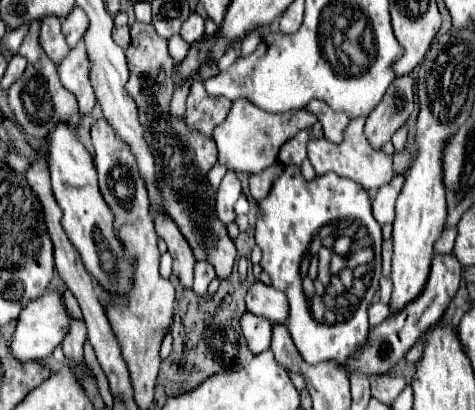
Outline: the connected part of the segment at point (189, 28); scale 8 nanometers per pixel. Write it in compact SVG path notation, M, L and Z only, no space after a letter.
M192 13L192 15L182 23L180 35L182 35L188 43L202 39L202 37L204 37L204 19L202 19L198 13Z

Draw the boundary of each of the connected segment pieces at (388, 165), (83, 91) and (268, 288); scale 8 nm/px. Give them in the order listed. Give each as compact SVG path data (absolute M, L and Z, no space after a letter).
M352 119L352 123L348 125L348 131L346 131L346 139L340 145L330 143L328 139L314 139L312 137L308 143L308 159L310 159L316 175L324 175L328 171L334 171L342 177L356 181L366 191L380 187L380 183L388 183L386 179L392 177L392 157L388 153L384 153L382 149L374 149L368 143L368 139L364 135L364 119Z
M82 41L60 63L58 73L60 73L62 85L78 99L80 113L84 115L84 113L92 111L92 107L96 103L96 93L90 83L90 61L88 61L86 47Z
M254 283L246 295L246 307L250 313L270 319L272 323L284 323L288 319L288 299L272 285Z

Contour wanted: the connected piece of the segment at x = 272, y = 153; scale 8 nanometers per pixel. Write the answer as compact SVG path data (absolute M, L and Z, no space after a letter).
M236 99L232 105L232 111L228 115L228 119L224 123L220 123L212 135L212 139L216 141L218 147L218 161L224 163L228 169L240 173L260 173L262 169L270 167L272 163L276 163L278 157L278 149L298 131L302 129L310 129L316 123L316 115L300 109L300 111L290 111L290 113L282 113L282 115L270 115L266 111L262 111L260 107L256 107L252 101L248 99Z

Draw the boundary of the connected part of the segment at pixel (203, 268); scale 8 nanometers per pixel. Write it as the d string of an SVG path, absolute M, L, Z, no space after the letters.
M200 261L194 265L194 285L192 285L192 291L198 293L198 295L206 295L206 289L208 289L208 283L216 277L216 273L212 271L212 265Z

